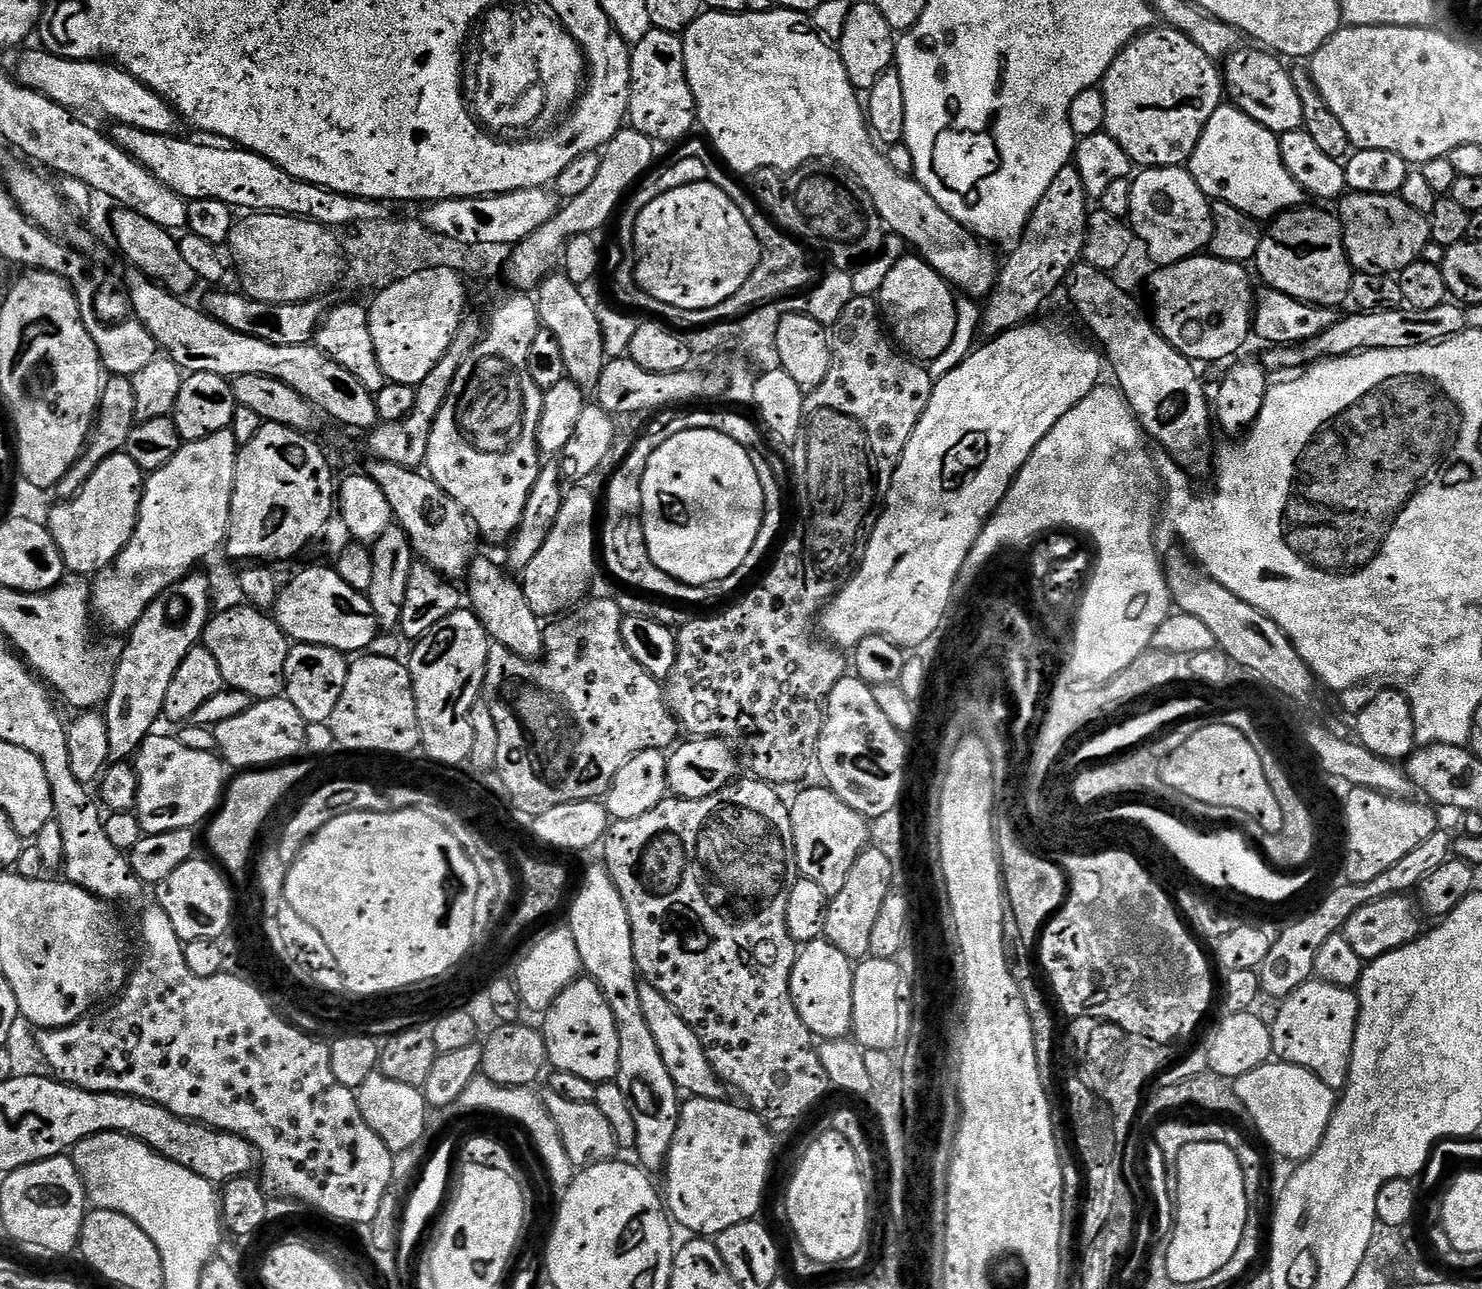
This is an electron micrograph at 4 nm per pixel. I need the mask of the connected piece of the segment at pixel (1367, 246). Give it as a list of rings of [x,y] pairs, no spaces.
[[[1353,192],[1345,195],[1339,201],[1338,219],[1341,228],[1344,229],[1344,245],[1348,251],[1348,260],[1351,261],[1356,272],[1370,272],[1373,274],[1398,274],[1406,266],[1410,266],[1415,260],[1424,255],[1424,248],[1430,242],[1428,235],[1428,217],[1418,214],[1399,195],[1375,196],[1374,194],[1362,194]]]

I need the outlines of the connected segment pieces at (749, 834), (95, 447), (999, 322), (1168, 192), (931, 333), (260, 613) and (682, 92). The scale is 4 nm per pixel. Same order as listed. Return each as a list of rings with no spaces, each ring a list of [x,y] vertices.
[[[737,778],[722,790],[710,794],[701,800],[681,800],[669,798],[654,810],[646,810],[638,818],[617,820],[608,829],[608,835],[602,841],[604,848],[603,863],[612,875],[614,886],[618,886],[618,894],[622,894],[622,902],[626,902],[626,910],[630,918],[632,931],[632,949],[636,959],[637,973],[643,983],[654,986],[682,1014],[682,1018],[698,1034],[704,1047],[710,1066],[719,1074],[729,1089],[741,1092],[745,1096],[747,1107],[757,1112],[765,1120],[773,1133],[781,1134],[795,1120],[800,1120],[827,1092],[830,1092],[826,1066],[822,1066],[822,1058],[817,1041],[811,1030],[802,1022],[798,1010],[790,994],[790,978],[796,965],[798,945],[786,926],[786,902],[790,902],[790,890],[794,890],[794,882],[798,878],[796,870],[796,851],[794,850],[794,834],[790,822],[790,808],[779,796],[773,785],[765,780],[755,778]]]
[[[109,375],[105,379],[104,388],[100,392],[100,407],[90,439],[85,444],[83,452],[74,462],[74,466],[70,466],[70,470],[66,470],[66,474],[62,474],[62,478],[58,478],[54,489],[54,495],[57,496],[55,499],[60,502],[74,499],[82,490],[82,486],[86,486],[86,482],[90,482],[94,470],[98,470],[98,466],[102,466],[102,462],[106,462],[106,458],[125,451],[128,447],[130,430],[135,423],[137,423],[137,418],[134,410],[132,378],[130,376]]]
[[[1074,166],[1058,170],[1050,190],[1042,194],[1042,202],[1032,211],[1019,244],[1011,249],[1012,257],[1003,261],[996,287],[982,308],[982,332],[985,337],[1001,336],[1006,330],[1029,323],[1032,316],[1048,300],[1056,287],[1067,281],[1070,270],[1081,263],[1084,239],[1088,229],[1090,198],[1082,186],[1082,174]]]
[[[1187,167],[1145,168],[1135,173],[1130,190],[1130,210],[1126,217],[1135,239],[1148,247],[1153,265],[1177,264],[1191,256],[1201,255],[1212,243],[1212,204],[1208,195],[1194,182]]]
[[[918,254],[901,255],[894,269],[885,271],[878,300],[895,343],[918,362],[929,362],[952,348],[957,329],[957,297],[944,277]]]
[[[243,607],[217,611],[204,628],[202,647],[214,654],[227,687],[236,688],[256,700],[272,700],[284,690],[284,667],[290,640],[267,611]]]
[[[651,27],[641,41],[638,41],[631,49],[632,88],[628,92],[628,115],[631,127],[637,128],[642,134],[646,134],[654,142],[660,140],[680,140],[693,127],[697,127],[696,99],[690,90],[690,82],[686,74],[686,62],[684,61],[684,41],[677,33],[658,30]]]

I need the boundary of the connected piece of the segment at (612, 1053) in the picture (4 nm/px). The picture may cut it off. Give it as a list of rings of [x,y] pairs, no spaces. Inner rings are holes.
[[[578,978],[543,1013],[542,1031],[548,1063],[557,1072],[578,1074],[578,1078],[586,1078],[592,1084],[602,1084],[615,1081],[618,1074],[618,1030],[614,1026],[614,1014],[602,994],[602,990],[594,981],[587,978]]]

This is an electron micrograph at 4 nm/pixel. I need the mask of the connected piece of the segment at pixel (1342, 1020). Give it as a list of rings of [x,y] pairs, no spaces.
[[[1315,978],[1279,1001],[1276,1021],[1271,1021],[1272,1055],[1277,1061],[1313,1072],[1334,1090],[1343,1089],[1354,1050],[1360,998],[1353,989],[1334,986]]]

